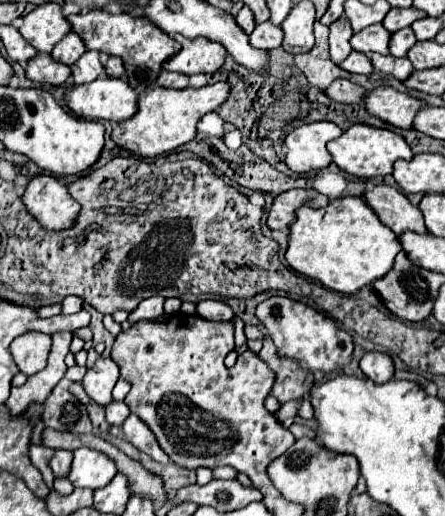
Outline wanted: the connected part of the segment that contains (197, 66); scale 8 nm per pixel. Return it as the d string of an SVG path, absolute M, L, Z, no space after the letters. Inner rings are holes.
M175 33L173 39L181 43L181 51L163 63L163 69L167 71L183 73L187 77L197 73L215 73L225 61L225 49L215 41L205 37L185 39L179 33Z

